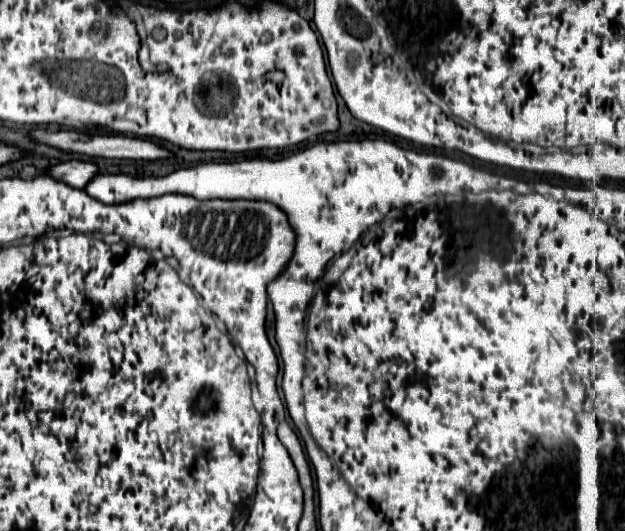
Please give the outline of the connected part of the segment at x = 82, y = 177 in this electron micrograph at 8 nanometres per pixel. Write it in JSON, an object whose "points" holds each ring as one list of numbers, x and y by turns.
{"points":[[68,160,68,162,62,162,58,166,52,166,48,170,48,174,60,182,72,186,72,188,84,188,98,174,98,170,100,168,94,162]]}

